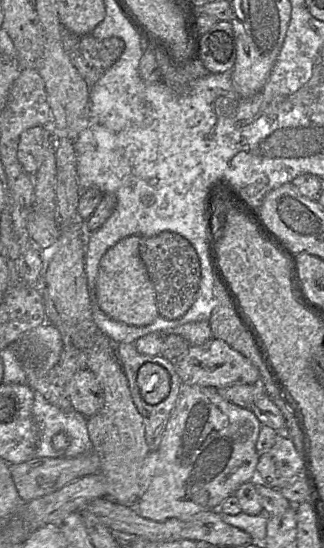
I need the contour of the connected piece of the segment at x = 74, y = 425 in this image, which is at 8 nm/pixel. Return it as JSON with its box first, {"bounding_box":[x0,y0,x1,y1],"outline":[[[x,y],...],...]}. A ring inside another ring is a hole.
{"bounding_box":[32,391,92,457],"outline":[[[34,391],[32,415],[38,430],[35,457],[75,457],[92,450],[86,418],[75,410],[65,411]],[[64,432],[69,439],[65,451],[55,451],[51,444],[52,436]]]}

